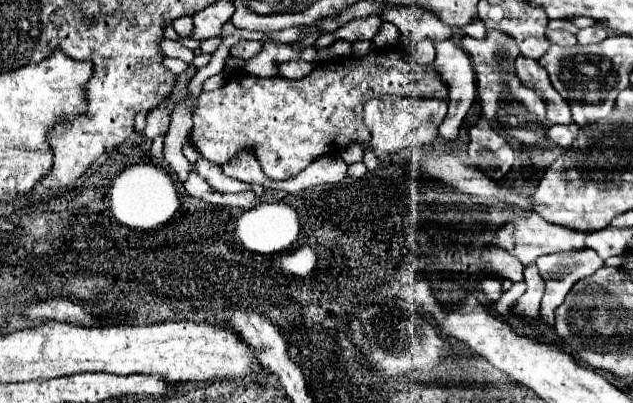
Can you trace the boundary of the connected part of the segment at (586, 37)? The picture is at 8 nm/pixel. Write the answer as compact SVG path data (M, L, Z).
M593 25L593 27L585 27L585 29L579 29L575 37L577 37L577 41L579 41L581 45L587 45L589 41L601 41L601 39L605 37L605 31Z

